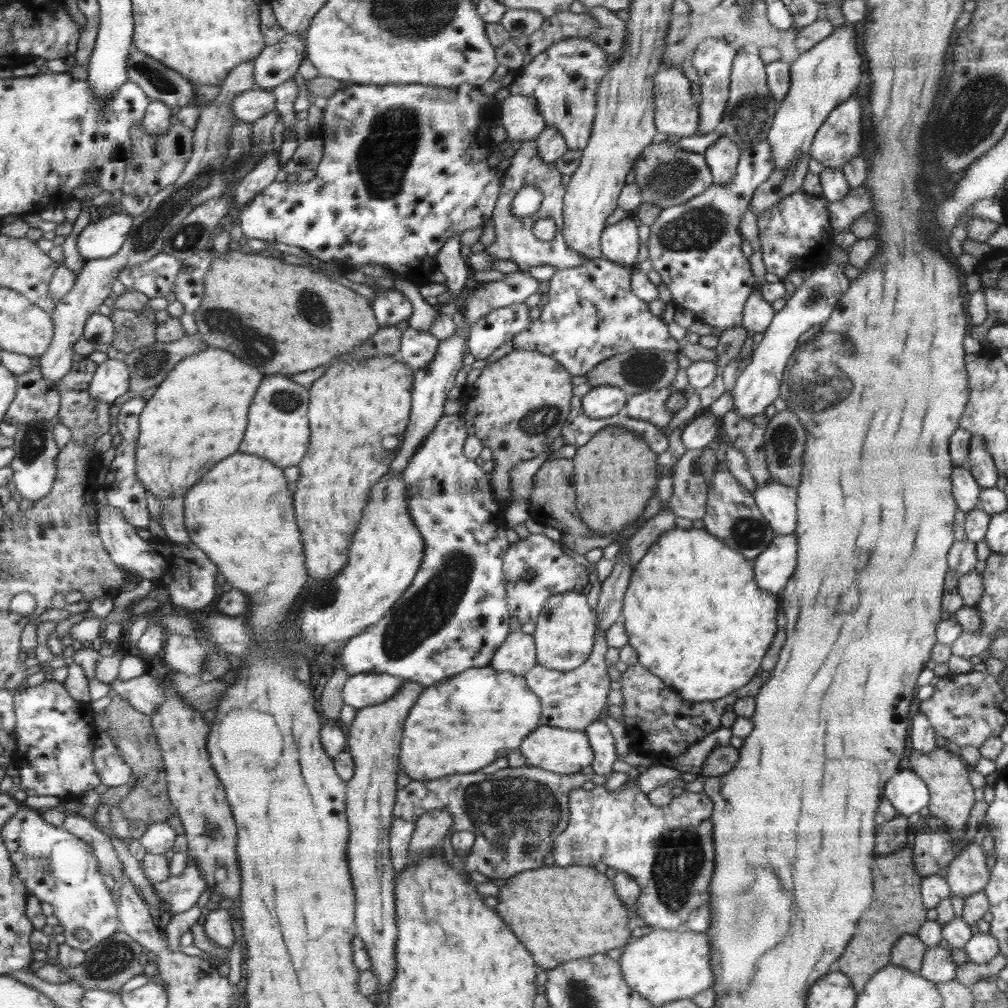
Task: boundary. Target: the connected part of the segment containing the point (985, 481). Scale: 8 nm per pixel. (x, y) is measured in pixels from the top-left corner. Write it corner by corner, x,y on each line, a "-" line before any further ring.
972,435
969,446
969,464
969,471
983,489
997,486
1000,474
981,435

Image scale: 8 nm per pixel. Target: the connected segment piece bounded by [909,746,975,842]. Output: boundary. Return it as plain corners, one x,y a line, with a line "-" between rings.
940,746
934,747
928,754
912,749
909,762
910,769
918,774
929,788
930,797
927,807
930,809
930,816
944,820
953,842
959,842
965,835
968,817
975,804
974,788
969,781
971,768
962,757

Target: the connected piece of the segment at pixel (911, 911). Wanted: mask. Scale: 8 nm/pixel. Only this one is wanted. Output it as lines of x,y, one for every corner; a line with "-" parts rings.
907,846
883,856
876,858
876,902
872,902
872,910
868,910
868,914
864,914
860,920
860,930
856,930
852,946
848,946
848,950
844,950
844,958
836,962
838,968
835,969
852,979
857,992
862,992
872,976
891,962
891,950
895,942
905,934
917,935
919,928
927,921
928,908
924,906
921,897
923,878
914,870
915,846

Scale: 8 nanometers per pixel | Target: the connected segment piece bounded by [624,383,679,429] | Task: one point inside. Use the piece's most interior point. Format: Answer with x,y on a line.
651,405

